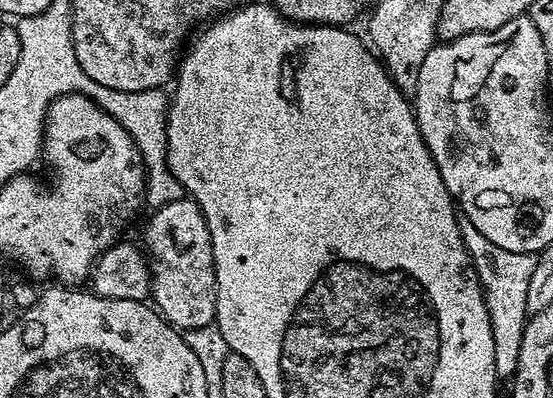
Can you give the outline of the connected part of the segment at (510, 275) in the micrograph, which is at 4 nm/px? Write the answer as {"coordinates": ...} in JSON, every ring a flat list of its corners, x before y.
{"coordinates":[[467,220,461,221,461,238,477,273,477,281,485,296,487,315,491,319,491,339,495,339,495,371,498,378,512,378,519,363,519,347,523,347,525,322,530,316,527,311,527,286,531,284,537,258,532,253,503,251,503,247,495,247,487,235,480,233,475,223]]}

